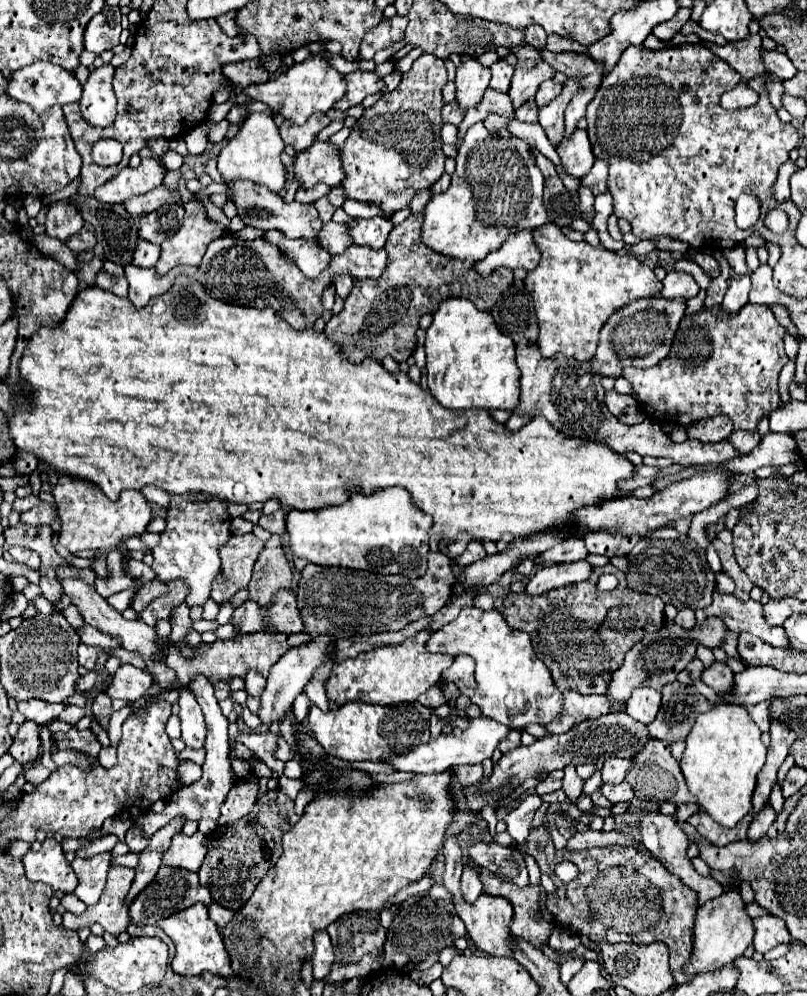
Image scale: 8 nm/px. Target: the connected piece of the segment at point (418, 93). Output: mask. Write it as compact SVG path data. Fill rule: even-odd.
M423 53L411 67L411 71L403 73L403 79L397 89L391 93L383 93L383 97L369 109L365 109L363 117L353 127L353 133L345 141L345 147L341 149L341 161L345 169L343 187L347 191L349 199L379 205L387 215L393 215L395 211L407 207L415 193L429 189L441 175L443 175L443 141L439 137L439 131L443 127L441 109L443 109L443 87L447 83L447 69L443 65L443 59L431 57Z

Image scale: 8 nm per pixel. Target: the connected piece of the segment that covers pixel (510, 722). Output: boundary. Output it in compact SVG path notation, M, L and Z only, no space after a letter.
M461 609L461 615L455 621L447 623L431 635L427 649L431 653L449 653L451 657L467 653L475 659L477 687L471 703L483 709L483 717L517 731L523 731L531 723L549 725L559 721L563 711L563 693L555 689L551 671L547 665L543 665L543 661L539 661L539 657L535 657L527 633L511 629L497 609Z

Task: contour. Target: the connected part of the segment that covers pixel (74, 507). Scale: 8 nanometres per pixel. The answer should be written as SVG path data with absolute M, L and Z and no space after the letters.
M59 475L51 493L55 497L61 519L59 543L71 553L85 549L121 547L123 537L143 535L151 521L151 505L139 491L123 491L119 501L109 501L101 489L95 489L95 485L87 481L75 481L75 477Z

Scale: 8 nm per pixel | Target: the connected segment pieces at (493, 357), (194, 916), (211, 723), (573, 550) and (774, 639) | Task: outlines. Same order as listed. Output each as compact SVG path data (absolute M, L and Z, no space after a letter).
M461 297L445 299L433 315L425 339L427 383L431 395L447 409L515 409L519 405L521 371L515 363L515 343L503 335L489 311L479 311L471 301Z
M191 905L185 911L179 911L167 919L161 919L157 923L175 943L175 957L171 961L171 967L179 975L201 975L203 971L219 973L227 979L231 979L235 973L231 973L231 961L227 957L223 939L219 935L219 927L209 919L209 909L205 905Z
M195 677L191 681L191 691L195 693L197 697L197 703L201 705L203 713L205 713L205 723L207 723L207 739L205 739L205 751L207 751L207 757L205 757L205 763L203 763L203 777L189 785L189 787L183 787L175 793L171 793L169 801L165 801L165 809L161 813L145 813L141 815L135 825L141 825L145 835L151 837L157 829L161 829L163 825L167 825L171 819L175 819L177 815L183 815L185 819L191 819L191 821L201 821L201 819L213 819L217 821L219 819L219 813L221 813L221 805L227 797L227 793L231 791L231 787L235 785L235 775L231 771L231 761L229 761L229 737L227 737L227 717L223 717L219 705L217 705L217 699L213 695L213 685L205 679L205 677Z
M573 537L573 539L565 539L561 541L559 545L555 545L553 549L545 551L539 555L539 563L569 563L569 561L581 561L585 559L589 553L587 553L587 547L583 545L583 539L581 537Z
M715 589L713 601L707 609L703 609L707 617L719 617L727 629L731 631L749 631L751 635L759 637L761 641L773 645L773 647L785 647L787 637L783 627L771 627L763 617L763 607L759 601L739 601L733 595L719 593Z

